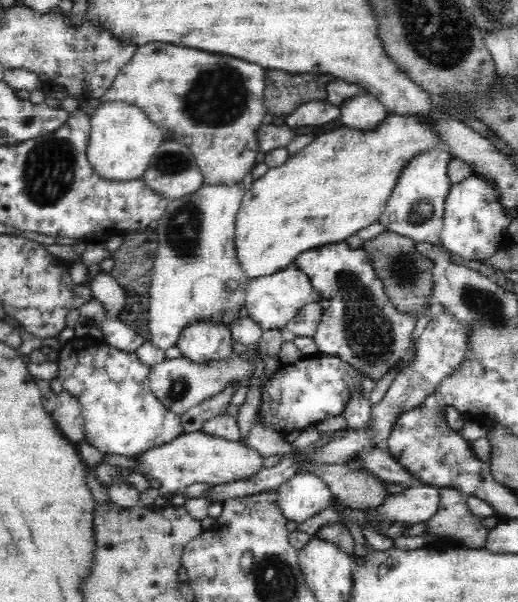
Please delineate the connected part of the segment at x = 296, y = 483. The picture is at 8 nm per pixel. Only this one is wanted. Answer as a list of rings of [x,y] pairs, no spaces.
[[[296,473],[277,487],[278,504],[288,521],[302,523],[331,503],[331,491],[317,475]]]

